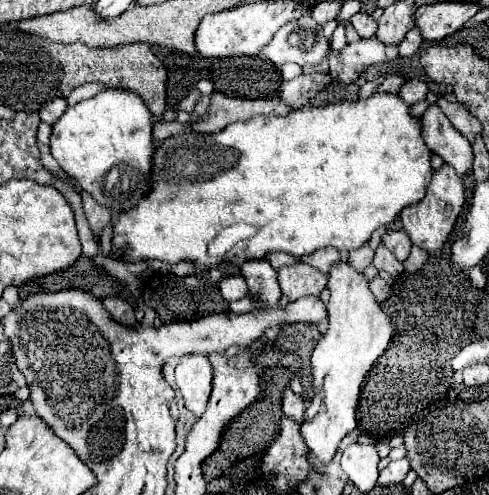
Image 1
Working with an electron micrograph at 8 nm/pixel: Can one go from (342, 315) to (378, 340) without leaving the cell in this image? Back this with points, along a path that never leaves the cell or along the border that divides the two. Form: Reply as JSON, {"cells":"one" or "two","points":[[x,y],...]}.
{"cells":"one","points":[[358,332]]}

